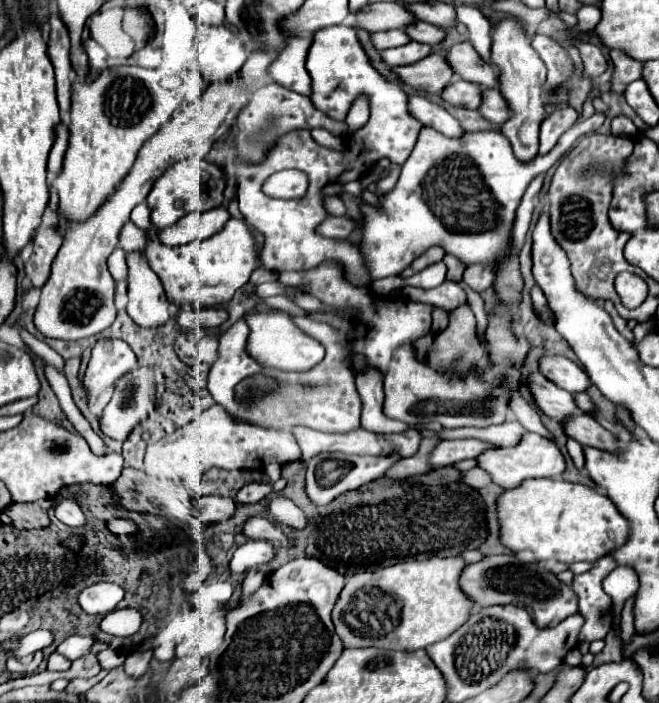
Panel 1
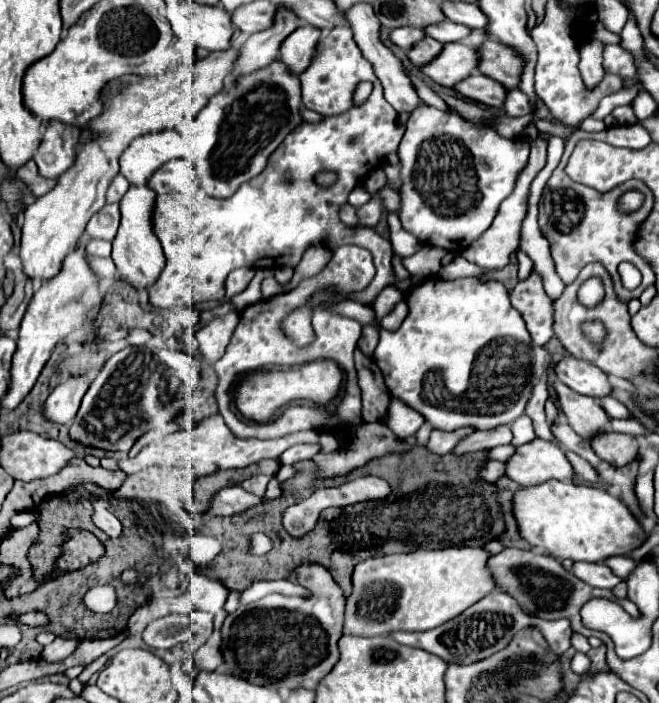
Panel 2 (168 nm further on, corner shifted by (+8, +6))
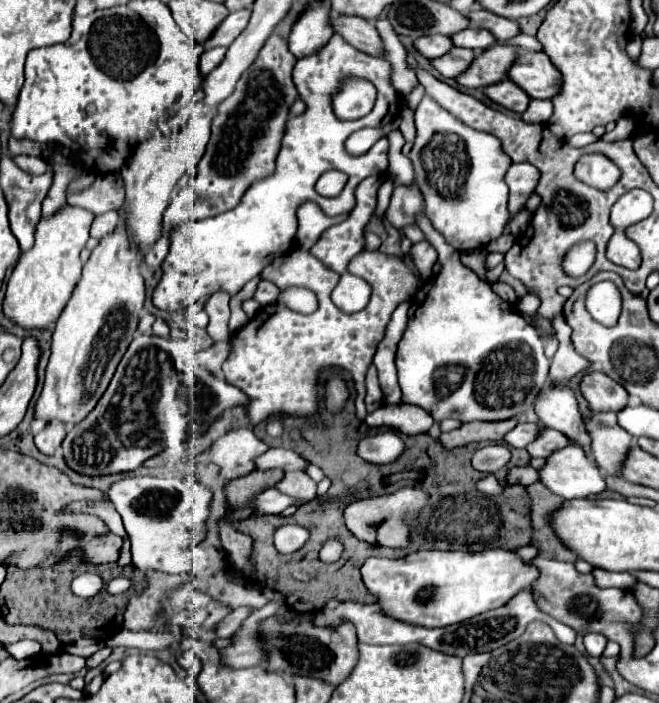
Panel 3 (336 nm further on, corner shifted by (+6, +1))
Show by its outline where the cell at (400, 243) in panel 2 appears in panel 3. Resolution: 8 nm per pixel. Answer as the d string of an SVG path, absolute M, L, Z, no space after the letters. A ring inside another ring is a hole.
M419 241L419 243L411 245L409 255L411 255L421 279L429 279L431 277L431 269L437 263L437 251L427 241Z

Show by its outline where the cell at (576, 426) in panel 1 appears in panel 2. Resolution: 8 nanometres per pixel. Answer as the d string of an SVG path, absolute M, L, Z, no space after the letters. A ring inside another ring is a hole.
M603 432L601 436L595 436L591 440L591 446L593 446L595 454L601 456L601 460L605 460L617 468L627 466L635 460L641 460L637 438L629 436L629 434Z

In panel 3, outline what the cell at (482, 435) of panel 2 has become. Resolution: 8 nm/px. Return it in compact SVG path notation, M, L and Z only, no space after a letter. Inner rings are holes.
M517 423L513 427L513 431L505 433L503 441L511 447L525 447L527 443L531 443L535 439L537 429L539 429L539 425L535 425L535 423Z

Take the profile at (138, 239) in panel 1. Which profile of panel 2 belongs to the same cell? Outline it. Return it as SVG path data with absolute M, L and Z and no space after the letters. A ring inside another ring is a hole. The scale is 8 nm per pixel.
M105 204L89 222L89 238L103 238L113 240L119 228L119 206Z

